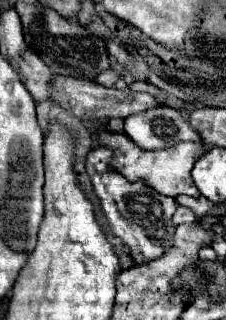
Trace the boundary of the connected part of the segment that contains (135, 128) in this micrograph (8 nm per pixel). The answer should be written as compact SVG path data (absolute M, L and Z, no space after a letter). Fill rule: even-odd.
M172 107L150 109L126 117L124 133L142 149L164 149L182 141L200 141L182 113Z

